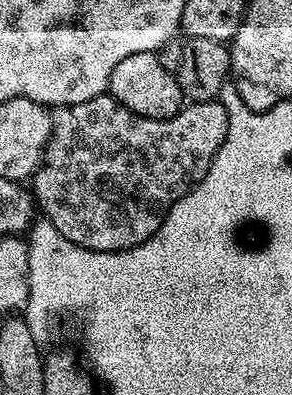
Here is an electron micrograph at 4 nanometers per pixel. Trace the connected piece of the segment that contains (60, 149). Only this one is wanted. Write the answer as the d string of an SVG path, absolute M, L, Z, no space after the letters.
M105 93L98 97L90 97L90 101L78 101L74 105L51 108L50 114L52 116L52 132L44 150L44 158L40 160L40 165L30 180L30 191L39 210L40 207L44 210L43 218L52 223L54 229L58 233L62 233L62 237L66 241L70 241L74 247L84 247L87 251L125 251L136 247L142 241L151 239L152 234L159 231L160 226L166 222L168 208L175 207L176 202L183 199L186 192L191 191L197 183L202 181L202 177L208 174L210 165L216 159L218 149L226 137L226 129L230 126L226 109L216 99L205 103L189 102L181 107L177 115L169 119L151 119L126 109L116 98Z

